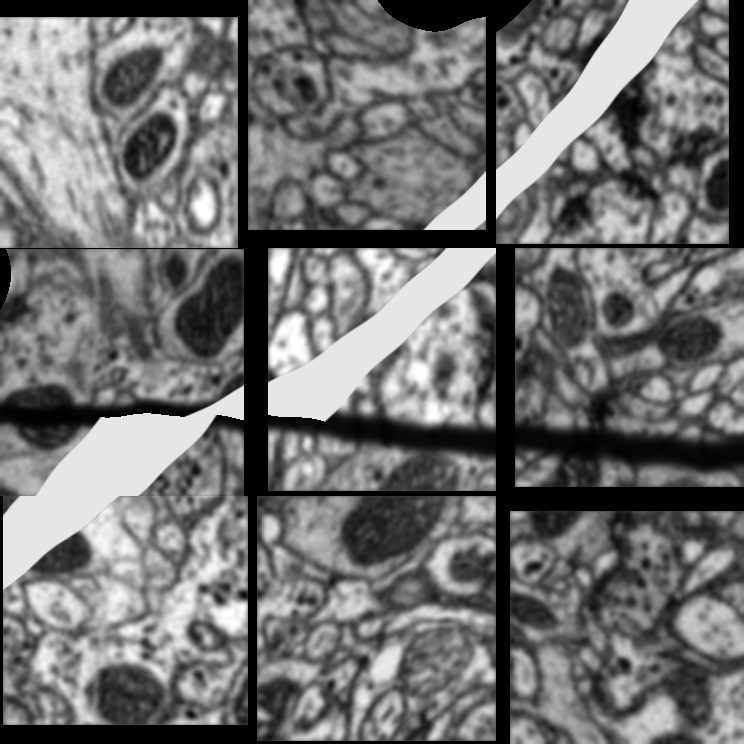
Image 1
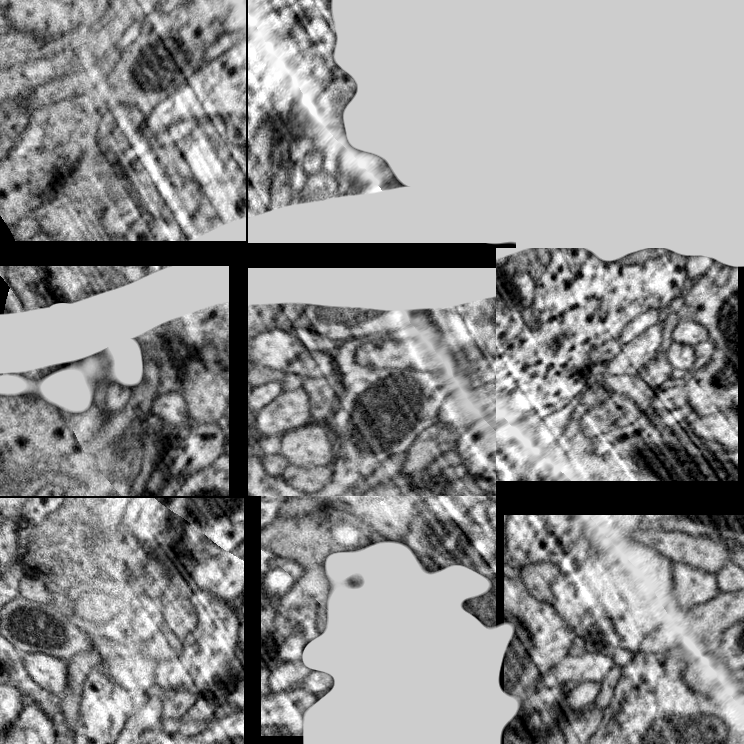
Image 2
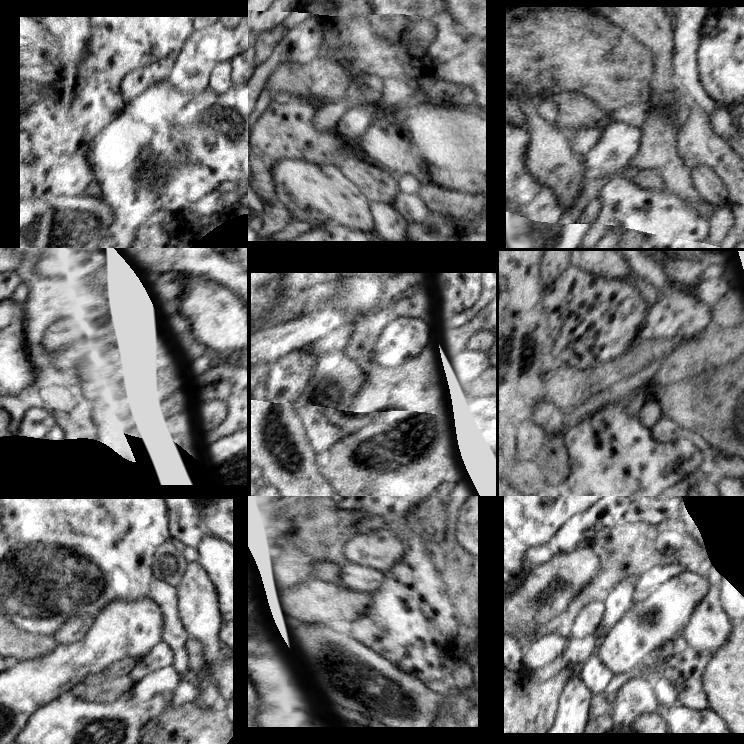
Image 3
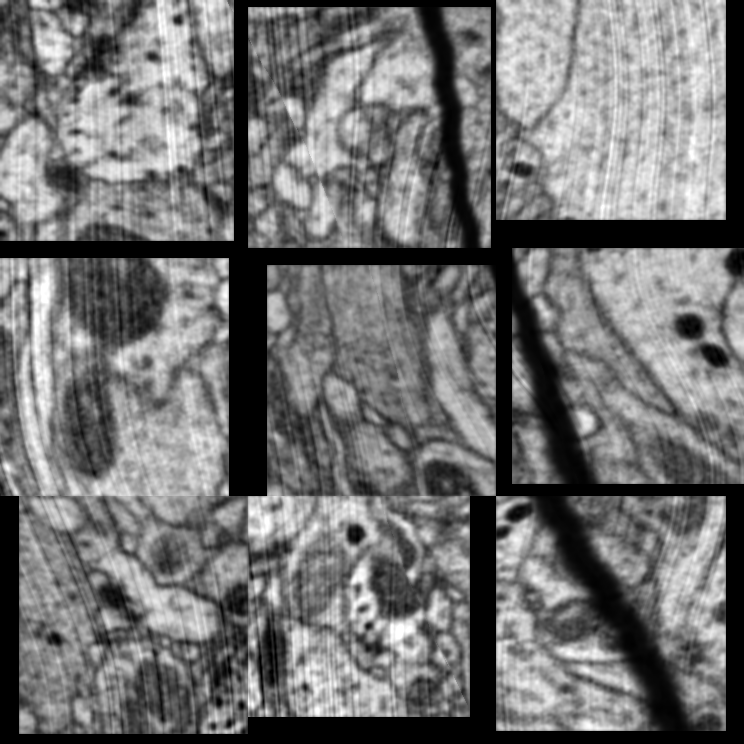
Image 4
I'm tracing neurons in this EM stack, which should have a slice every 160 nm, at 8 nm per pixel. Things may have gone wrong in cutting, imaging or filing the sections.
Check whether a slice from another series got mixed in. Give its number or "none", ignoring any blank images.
4

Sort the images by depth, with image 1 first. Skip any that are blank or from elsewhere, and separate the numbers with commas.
1, 3, 2

